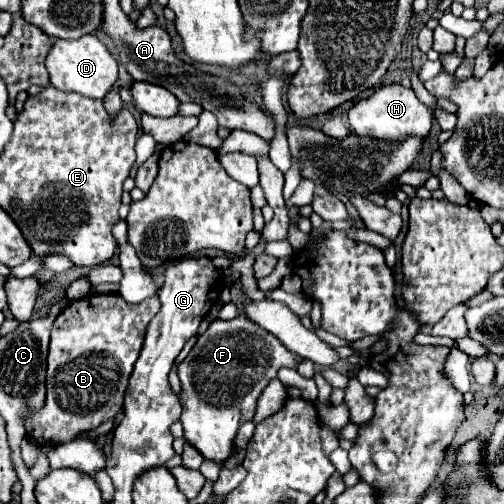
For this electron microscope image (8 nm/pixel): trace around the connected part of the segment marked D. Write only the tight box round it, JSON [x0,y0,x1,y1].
[46,34,118,98]

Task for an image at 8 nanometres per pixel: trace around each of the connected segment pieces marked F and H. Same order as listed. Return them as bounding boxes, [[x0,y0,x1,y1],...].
[[178,316,298,462],[350,84,432,144]]

